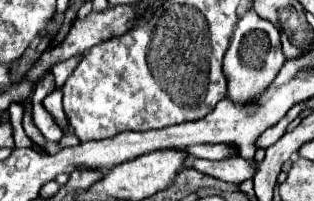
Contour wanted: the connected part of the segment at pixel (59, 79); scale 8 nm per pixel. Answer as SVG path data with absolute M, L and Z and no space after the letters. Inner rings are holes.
M78 55L78 57L72 57L72 59L68 59L68 61L64 61L64 63L58 63L56 65L56 69L52 69L52 73L54 73L54 77L56 77L56 85L58 87L62 87L64 85L64 81L72 75L72 71L76 69L76 65L82 61L82 57Z

